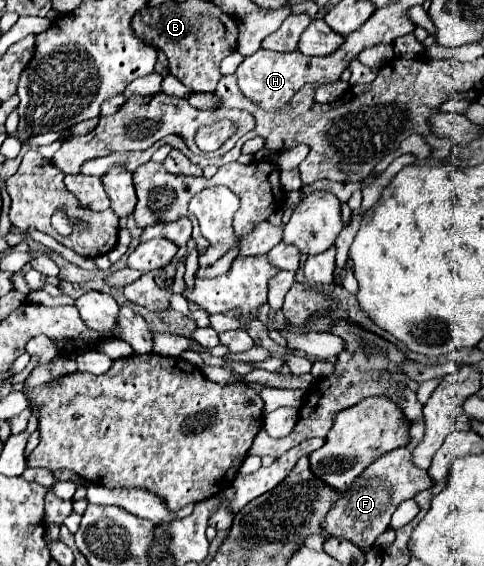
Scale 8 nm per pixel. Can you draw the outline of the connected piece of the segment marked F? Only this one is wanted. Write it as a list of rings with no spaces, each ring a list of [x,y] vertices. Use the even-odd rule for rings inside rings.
[[[395,448],[393,452],[381,456],[375,460],[355,482],[353,486],[343,494],[343,498],[331,508],[329,516],[321,522],[323,532],[335,538],[345,538],[357,544],[361,550],[369,550],[377,536],[383,534],[389,528],[391,514],[395,508],[407,500],[413,498],[417,492],[427,490],[433,486],[433,480],[427,470],[417,468],[413,464],[413,454],[411,450],[405,448]]]

